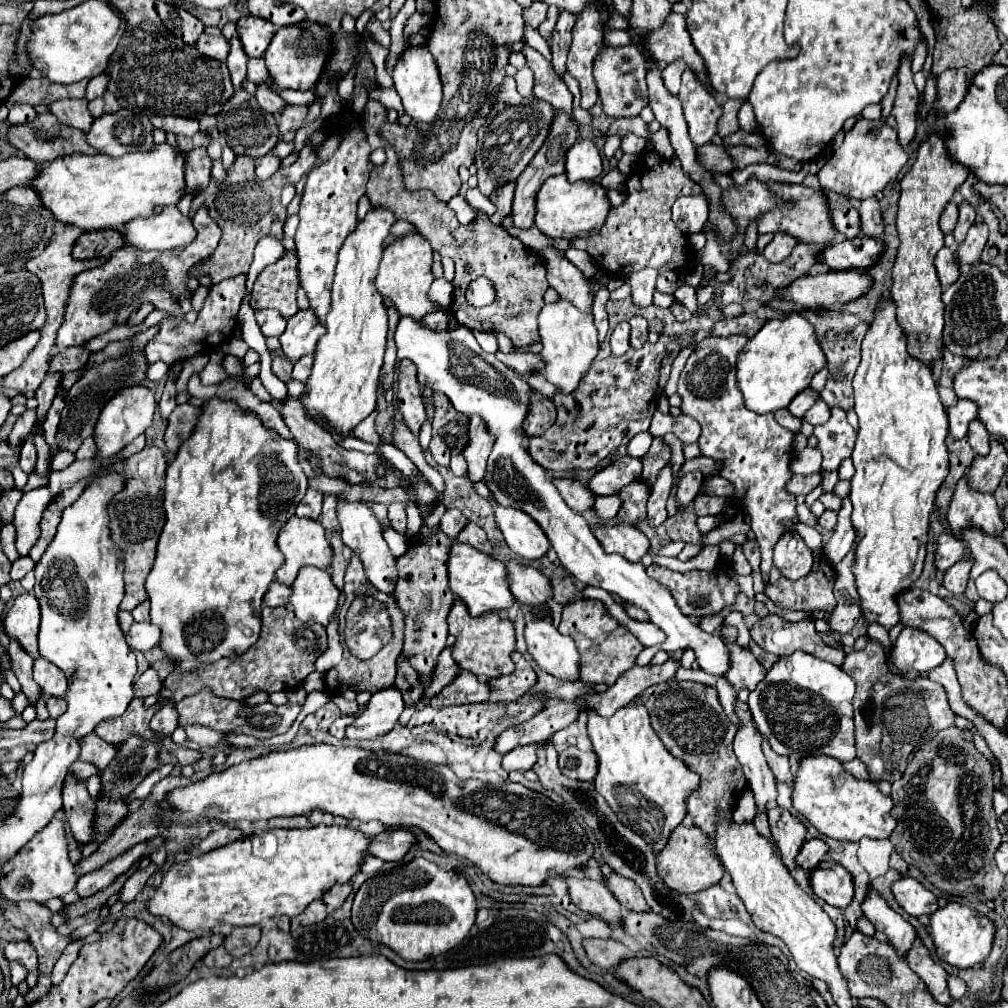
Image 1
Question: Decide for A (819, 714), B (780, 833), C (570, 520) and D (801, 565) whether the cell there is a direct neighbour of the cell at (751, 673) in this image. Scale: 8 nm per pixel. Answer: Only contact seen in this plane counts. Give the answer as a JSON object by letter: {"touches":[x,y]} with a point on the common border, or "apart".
{"A":{"touches":[759,682]},"B":"apart","C":{"touches":[729,656]},"D":"apart"}

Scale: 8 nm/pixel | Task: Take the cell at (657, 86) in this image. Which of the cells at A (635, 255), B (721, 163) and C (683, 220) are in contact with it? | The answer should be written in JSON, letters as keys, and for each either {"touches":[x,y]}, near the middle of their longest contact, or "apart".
{"A":{"touches":[687,174]},"B":{"touches":[700,163]},"C":{"touches":[708,206]}}

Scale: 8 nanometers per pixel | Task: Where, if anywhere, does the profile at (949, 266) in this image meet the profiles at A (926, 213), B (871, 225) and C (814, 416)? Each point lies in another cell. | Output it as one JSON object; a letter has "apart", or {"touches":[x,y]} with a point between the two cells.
{"A":{"touches":[936,269]},"B":"apart","C":"apart"}

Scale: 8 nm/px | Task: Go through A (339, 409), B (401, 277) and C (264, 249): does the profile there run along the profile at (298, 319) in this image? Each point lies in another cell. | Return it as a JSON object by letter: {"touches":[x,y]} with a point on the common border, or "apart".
{"A":{"touches":[320,338]},"B":"apart","C":"apart"}

